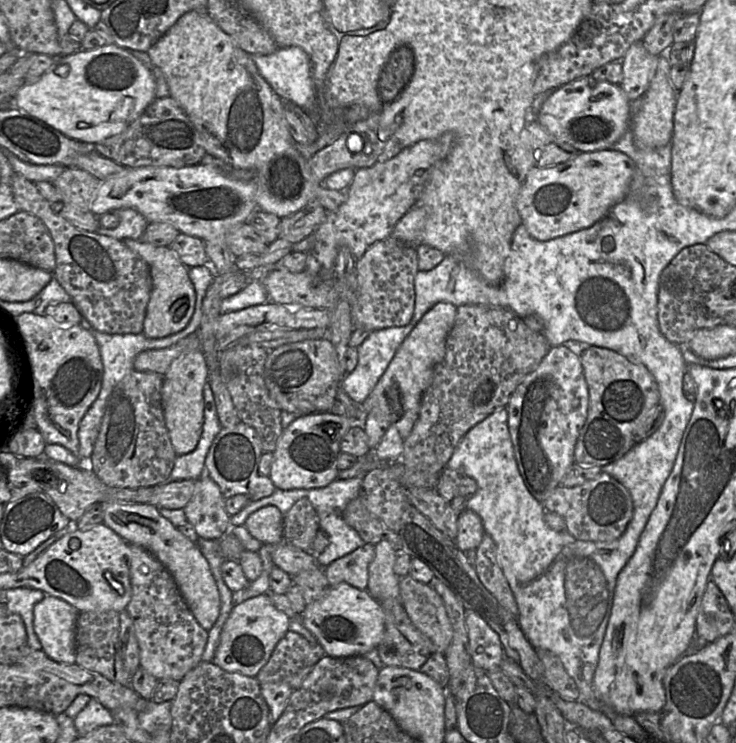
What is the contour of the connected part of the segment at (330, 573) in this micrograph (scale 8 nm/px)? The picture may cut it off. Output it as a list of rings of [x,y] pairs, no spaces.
[[[365,543],[350,554],[341,557],[324,568],[330,586],[341,582],[366,590],[369,581],[369,565],[375,556],[375,545]]]

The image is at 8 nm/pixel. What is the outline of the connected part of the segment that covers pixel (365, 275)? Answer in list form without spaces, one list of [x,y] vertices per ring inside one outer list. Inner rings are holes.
[[[393,236],[371,245],[355,265],[356,297],[350,305],[354,327],[372,332],[407,325],[414,312],[414,279],[417,272],[416,246]]]

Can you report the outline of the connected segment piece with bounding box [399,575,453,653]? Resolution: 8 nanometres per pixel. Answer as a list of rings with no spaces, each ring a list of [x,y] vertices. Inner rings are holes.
[[[410,575],[400,578],[399,588],[400,601],[413,625],[445,653],[453,628],[441,596],[430,584],[418,582]]]

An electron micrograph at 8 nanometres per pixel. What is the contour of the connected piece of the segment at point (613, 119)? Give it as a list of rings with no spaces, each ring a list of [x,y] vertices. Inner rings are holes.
[[[584,76],[556,88],[536,120],[552,135],[580,152],[610,149],[630,129],[631,101],[617,84]]]

